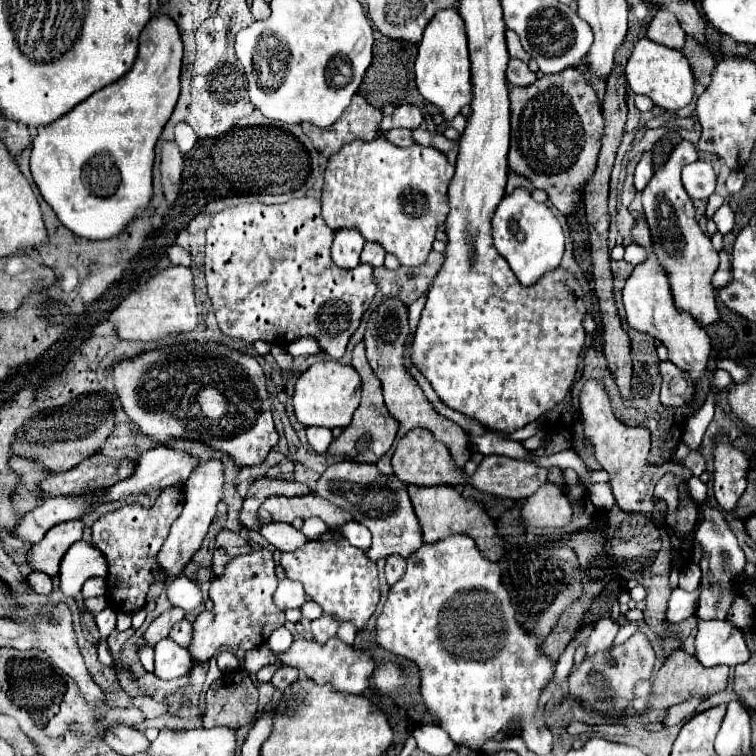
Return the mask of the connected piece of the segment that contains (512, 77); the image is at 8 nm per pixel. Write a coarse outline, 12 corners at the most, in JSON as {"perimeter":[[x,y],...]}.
{"perimeter":[[509,59],[507,81],[527,87],[537,79],[527,63]]}

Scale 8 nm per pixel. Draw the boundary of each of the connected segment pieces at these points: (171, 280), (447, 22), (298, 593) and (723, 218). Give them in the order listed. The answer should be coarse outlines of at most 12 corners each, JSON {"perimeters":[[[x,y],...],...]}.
{"perimeters":[[[171,265],[109,317],[125,341],[197,327],[193,275]],[[443,9],[415,61],[423,99],[449,123],[473,101],[465,23]],[[285,577],[273,595],[277,607],[301,607],[307,601],[303,585]],[[727,203],[715,211],[715,221],[719,233],[731,231],[733,211]]]}

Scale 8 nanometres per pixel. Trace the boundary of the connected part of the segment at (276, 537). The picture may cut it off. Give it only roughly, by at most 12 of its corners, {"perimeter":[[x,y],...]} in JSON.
{"perimeter":[[267,523],[261,535],[279,551],[295,551],[307,537],[289,523]]}

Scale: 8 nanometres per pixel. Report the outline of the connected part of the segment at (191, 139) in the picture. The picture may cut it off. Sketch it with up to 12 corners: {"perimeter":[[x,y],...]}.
{"perimeter":[[187,123],[175,127],[175,143],[187,155],[197,143],[195,131]]}

